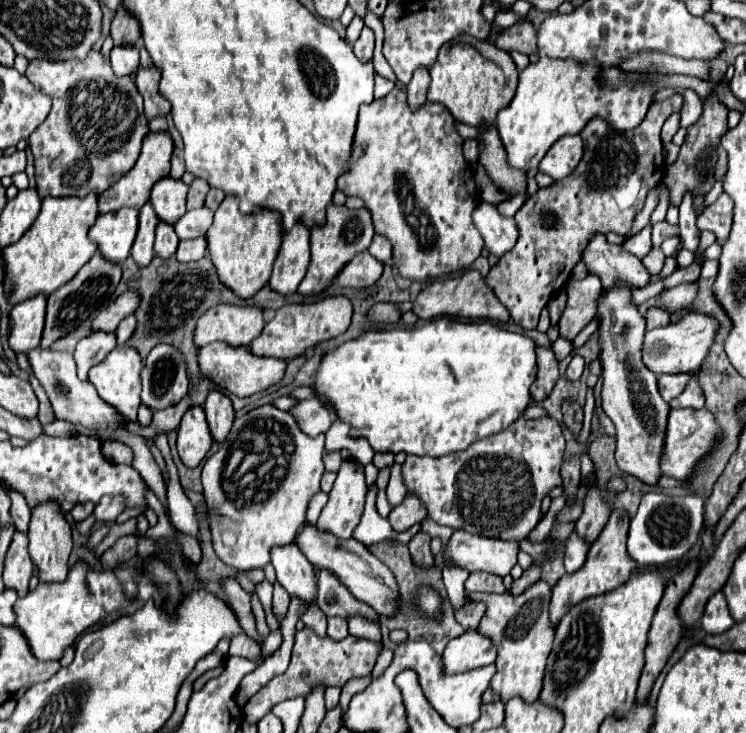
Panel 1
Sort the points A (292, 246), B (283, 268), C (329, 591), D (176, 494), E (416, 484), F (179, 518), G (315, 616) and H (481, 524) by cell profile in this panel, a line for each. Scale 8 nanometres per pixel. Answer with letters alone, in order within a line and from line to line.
A B
C
D F
E H
G

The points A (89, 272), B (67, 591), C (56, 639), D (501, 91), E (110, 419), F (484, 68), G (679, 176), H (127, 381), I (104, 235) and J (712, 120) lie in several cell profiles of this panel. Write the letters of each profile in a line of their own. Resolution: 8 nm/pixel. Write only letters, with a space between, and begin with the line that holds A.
A
B C
D F
E
G J
H
I

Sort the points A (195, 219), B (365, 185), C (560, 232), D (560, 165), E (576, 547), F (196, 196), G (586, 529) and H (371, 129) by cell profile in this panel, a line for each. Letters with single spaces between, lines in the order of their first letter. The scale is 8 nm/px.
A
B H
C
D
E
F
G

